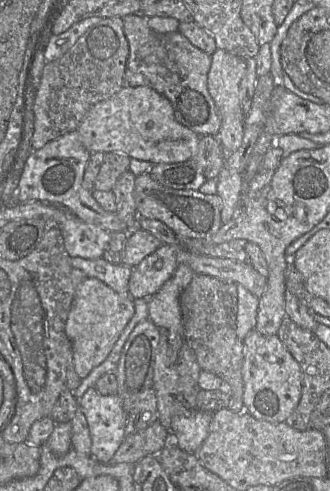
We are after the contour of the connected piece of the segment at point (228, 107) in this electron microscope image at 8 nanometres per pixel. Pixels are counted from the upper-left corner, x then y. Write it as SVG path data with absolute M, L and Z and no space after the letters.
M218 48L211 58L207 86L221 119L220 130L216 137L226 154L232 154L240 147L244 135L246 116L240 106L240 83L246 73L246 61L242 57Z

